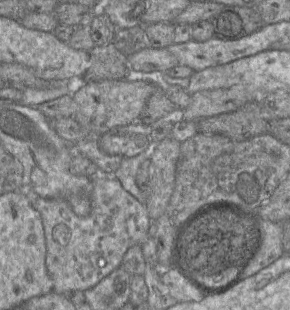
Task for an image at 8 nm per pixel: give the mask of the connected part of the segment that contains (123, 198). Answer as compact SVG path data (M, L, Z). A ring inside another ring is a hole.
M99 174L92 178L91 212L87 217L79 217L65 199L46 199L28 192L32 206L41 214L46 237L46 267L53 281L53 291L67 294L73 290L86 291L97 285L122 264L127 250L140 245L151 236L152 220L145 205L127 192L113 175Z

